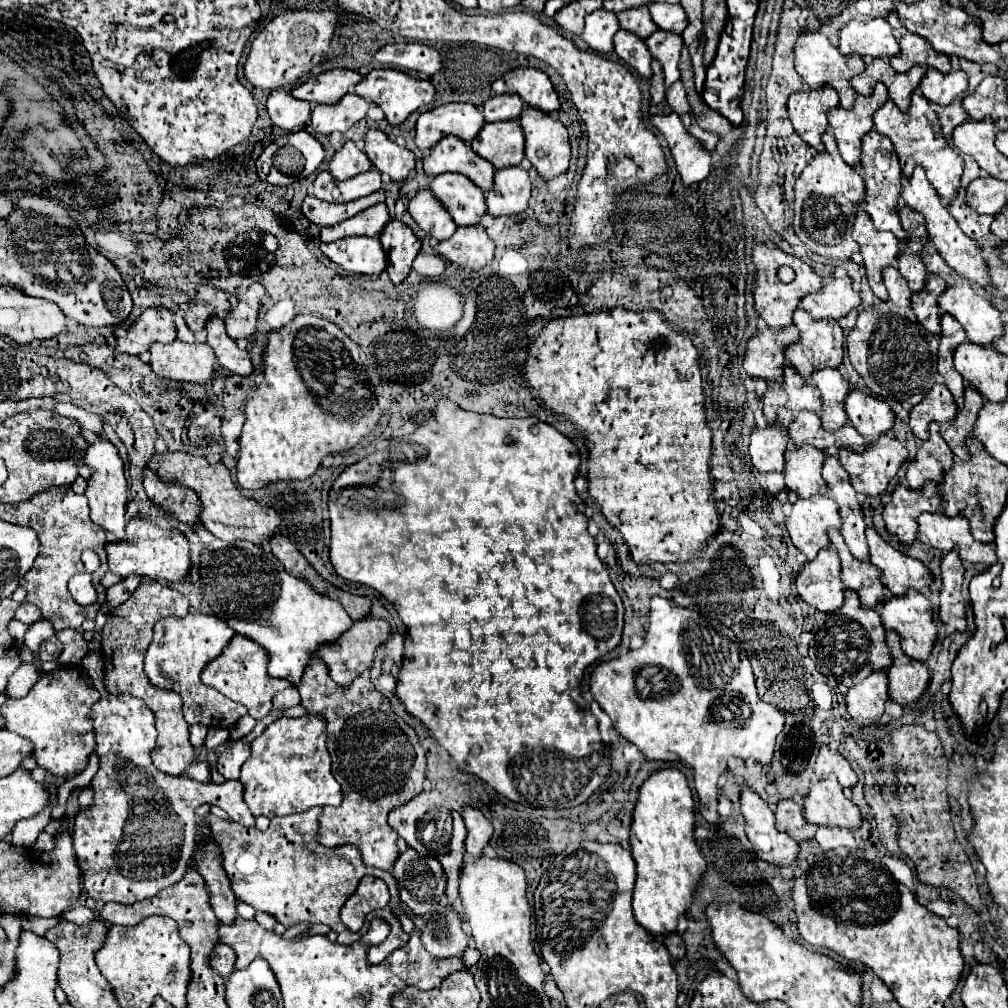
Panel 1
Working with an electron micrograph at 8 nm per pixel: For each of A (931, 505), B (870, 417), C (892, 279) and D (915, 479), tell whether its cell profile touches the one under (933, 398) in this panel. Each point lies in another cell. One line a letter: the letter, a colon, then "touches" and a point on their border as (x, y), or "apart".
A: apart
B: apart
C: touches (923, 395)
D: touches (928, 430)

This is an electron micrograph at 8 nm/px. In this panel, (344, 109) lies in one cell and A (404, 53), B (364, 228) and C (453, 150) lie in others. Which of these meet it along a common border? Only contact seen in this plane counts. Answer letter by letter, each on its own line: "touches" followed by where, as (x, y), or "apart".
A: apart
B: apart
C: apart

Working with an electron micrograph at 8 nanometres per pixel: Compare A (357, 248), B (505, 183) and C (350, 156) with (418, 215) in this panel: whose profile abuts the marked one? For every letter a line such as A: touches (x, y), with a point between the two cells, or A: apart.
A: apart
B: apart
C: apart

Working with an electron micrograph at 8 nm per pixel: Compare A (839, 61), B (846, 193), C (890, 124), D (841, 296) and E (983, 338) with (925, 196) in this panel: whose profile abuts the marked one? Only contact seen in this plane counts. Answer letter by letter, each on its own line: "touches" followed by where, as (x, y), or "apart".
A: apart
B: apart
C: touches (927, 180)
D: apart
E: touches (966, 278)

